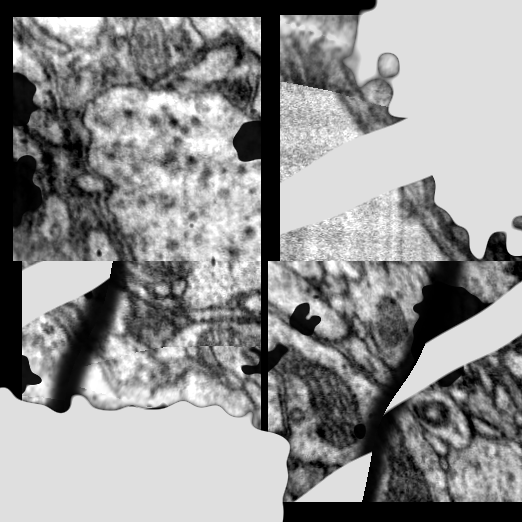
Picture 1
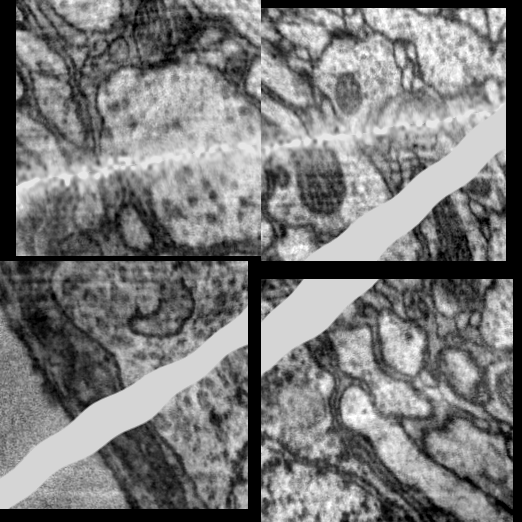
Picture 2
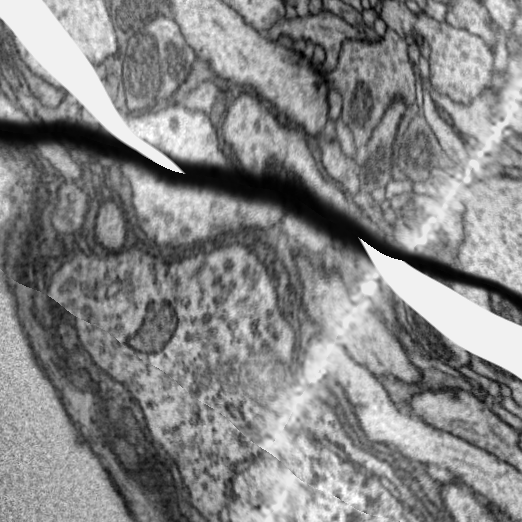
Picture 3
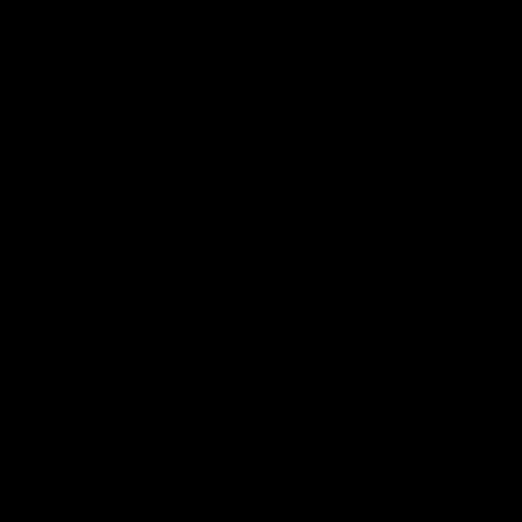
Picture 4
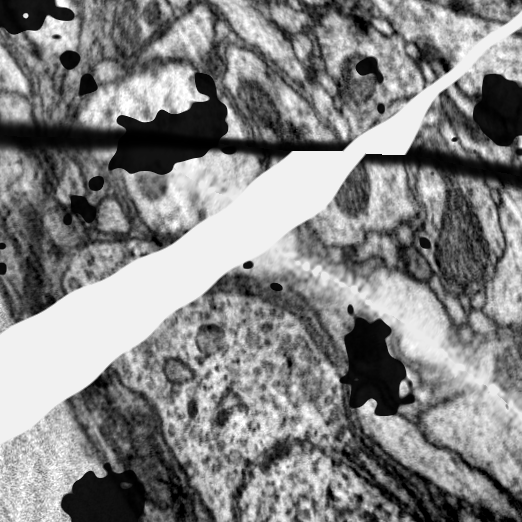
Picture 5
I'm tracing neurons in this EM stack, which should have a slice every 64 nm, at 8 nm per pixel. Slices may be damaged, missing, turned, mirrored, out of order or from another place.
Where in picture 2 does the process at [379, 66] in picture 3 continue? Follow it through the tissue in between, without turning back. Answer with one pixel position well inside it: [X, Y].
[370, 63]

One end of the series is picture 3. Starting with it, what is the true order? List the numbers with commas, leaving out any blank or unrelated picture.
3, 2, 1, 5

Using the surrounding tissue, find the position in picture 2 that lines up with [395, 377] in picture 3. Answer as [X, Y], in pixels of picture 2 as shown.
[424, 424]

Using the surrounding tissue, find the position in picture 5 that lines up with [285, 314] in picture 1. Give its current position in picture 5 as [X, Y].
[259, 55]

